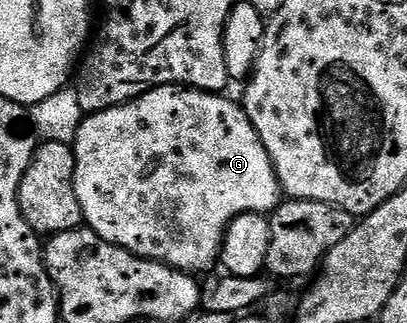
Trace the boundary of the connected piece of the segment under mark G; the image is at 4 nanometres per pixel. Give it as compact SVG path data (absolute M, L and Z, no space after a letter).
M168 85L144 90L143 94L132 99L129 103L122 103L119 107L110 107L104 111L88 114L79 126L79 132L73 144L75 152L75 192L77 201L81 205L83 222L90 230L98 233L105 241L117 245L142 259L156 259L158 263L165 263L179 271L200 273L218 264L223 249L223 232L226 231L238 215L267 215L274 212L281 202L281 188L279 178L275 172L273 161L261 141L257 137L257 129L249 121L238 102L235 103L223 93L212 93L198 89L188 89L182 85Z

